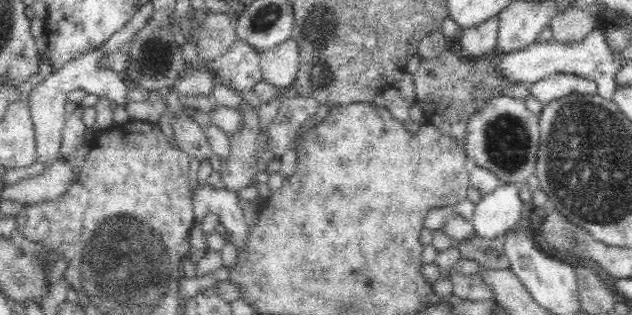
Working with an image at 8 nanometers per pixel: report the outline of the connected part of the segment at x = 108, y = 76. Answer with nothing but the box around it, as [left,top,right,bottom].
[27,49,130,167]

